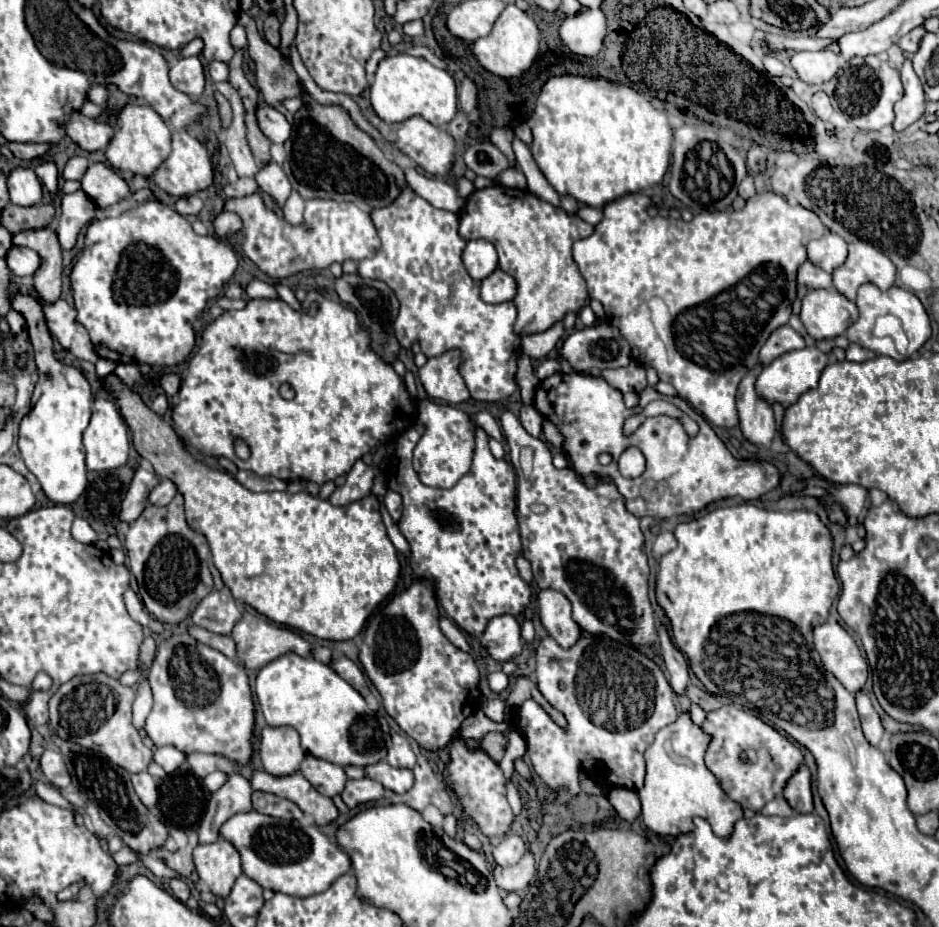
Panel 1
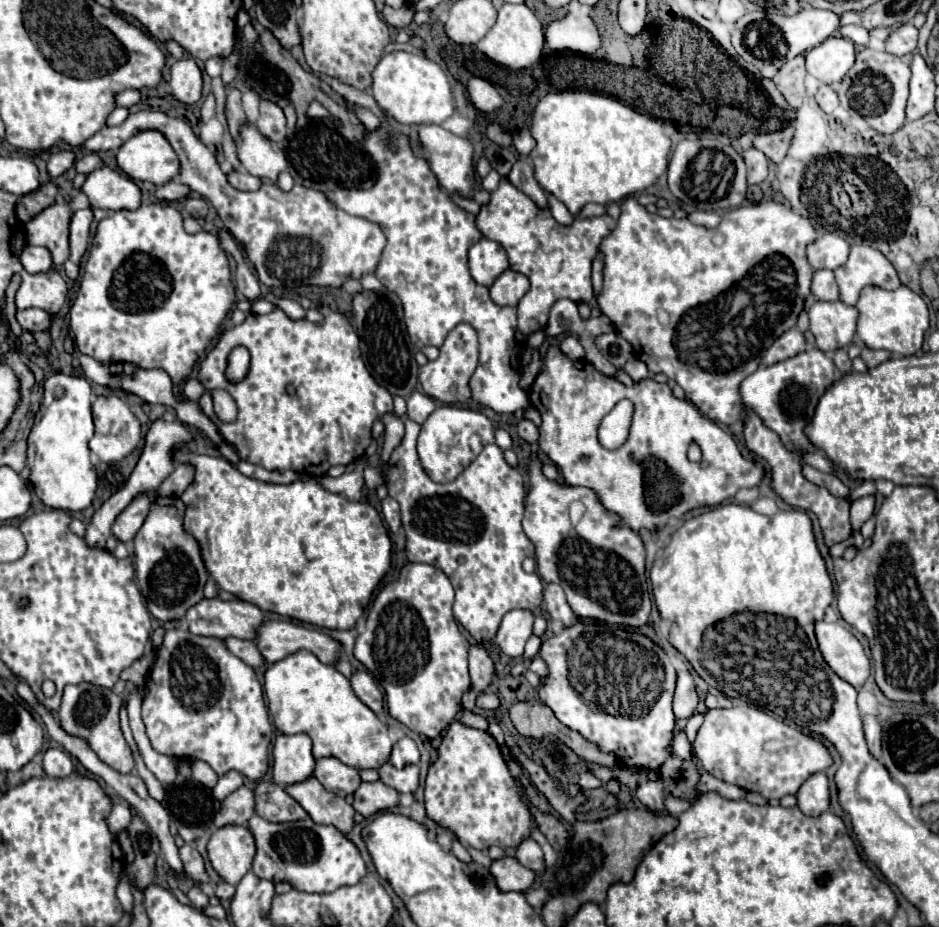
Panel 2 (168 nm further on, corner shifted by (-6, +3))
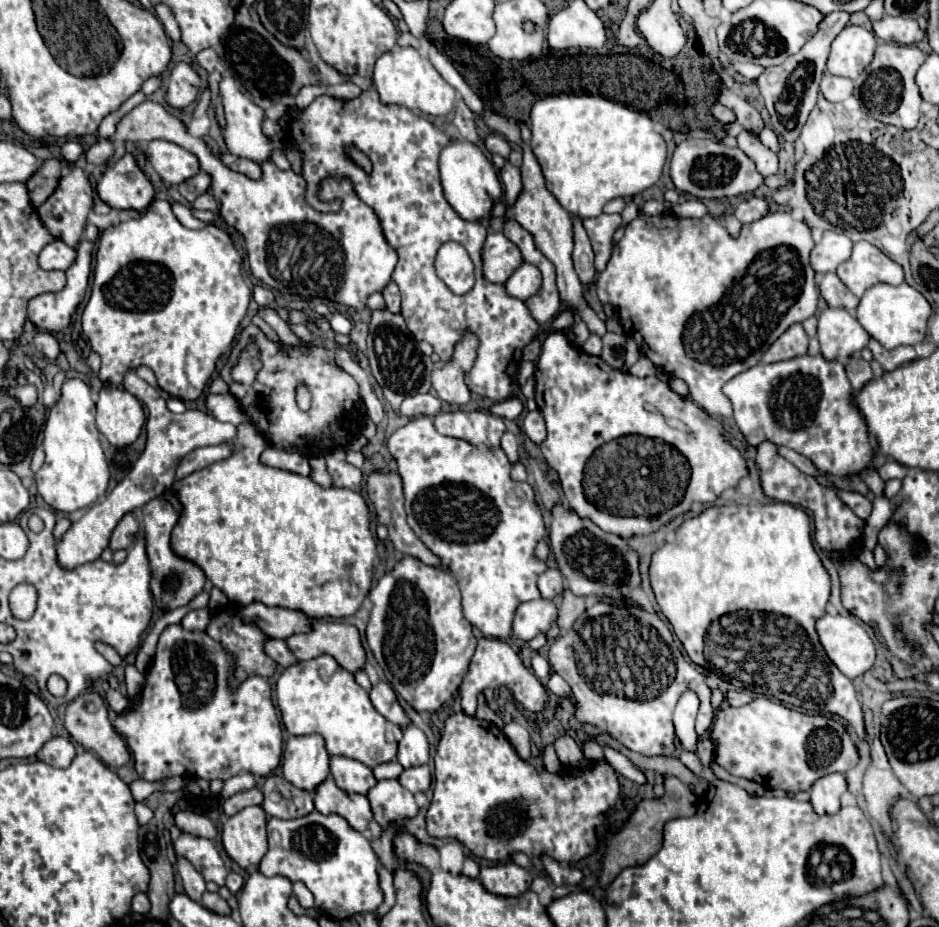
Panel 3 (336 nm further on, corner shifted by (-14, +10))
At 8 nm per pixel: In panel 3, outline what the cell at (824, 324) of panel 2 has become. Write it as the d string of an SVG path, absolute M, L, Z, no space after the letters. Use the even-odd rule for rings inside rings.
M824 309L818 317L818 341L824 359L842 361L856 351L862 351L870 335L858 319L846 309Z

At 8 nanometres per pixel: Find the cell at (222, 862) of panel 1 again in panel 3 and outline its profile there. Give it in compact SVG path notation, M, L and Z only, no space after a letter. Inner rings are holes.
M248 807L232 815L222 827L226 853L242 867L254 869L268 851L266 813L262 807Z

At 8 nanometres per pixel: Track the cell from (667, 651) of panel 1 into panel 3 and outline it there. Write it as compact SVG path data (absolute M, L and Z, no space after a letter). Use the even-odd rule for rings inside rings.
M686 691L680 697L674 711L674 733L676 733L676 741L684 751L696 751L698 735L694 731L694 721L696 721L698 705L700 705L698 695L694 691Z

